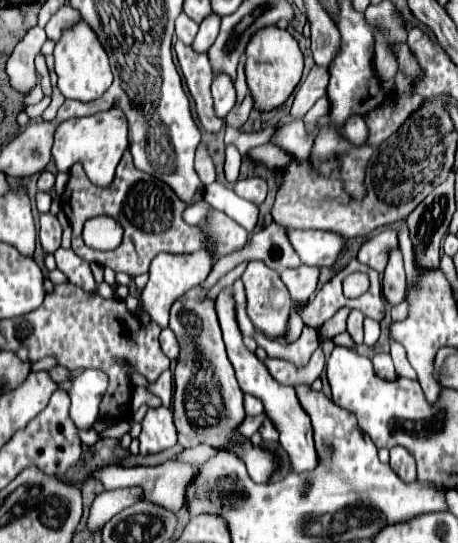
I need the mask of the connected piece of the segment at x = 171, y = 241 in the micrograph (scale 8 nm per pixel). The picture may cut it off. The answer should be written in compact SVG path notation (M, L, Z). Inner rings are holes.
M125 151L121 163L117 165L117 175L109 187L97 187L85 177L85 171L81 165L71 167L71 179L61 195L61 209L67 215L71 227L73 227L73 243L71 249L89 263L99 263L101 267L111 267L115 273L127 273L129 277L137 277L147 273L153 257L157 253L189 254L193 249L203 247L203 233L199 227L189 227L183 223L181 213L185 209L185 203L179 201L179 197L153 175L147 175L139 169L135 169L131 161L131 153ZM131 209L139 213L131 213ZM97 215L109 215L117 219L123 227L123 241L113 251L95 251L89 249L81 237L83 225L87 219Z

